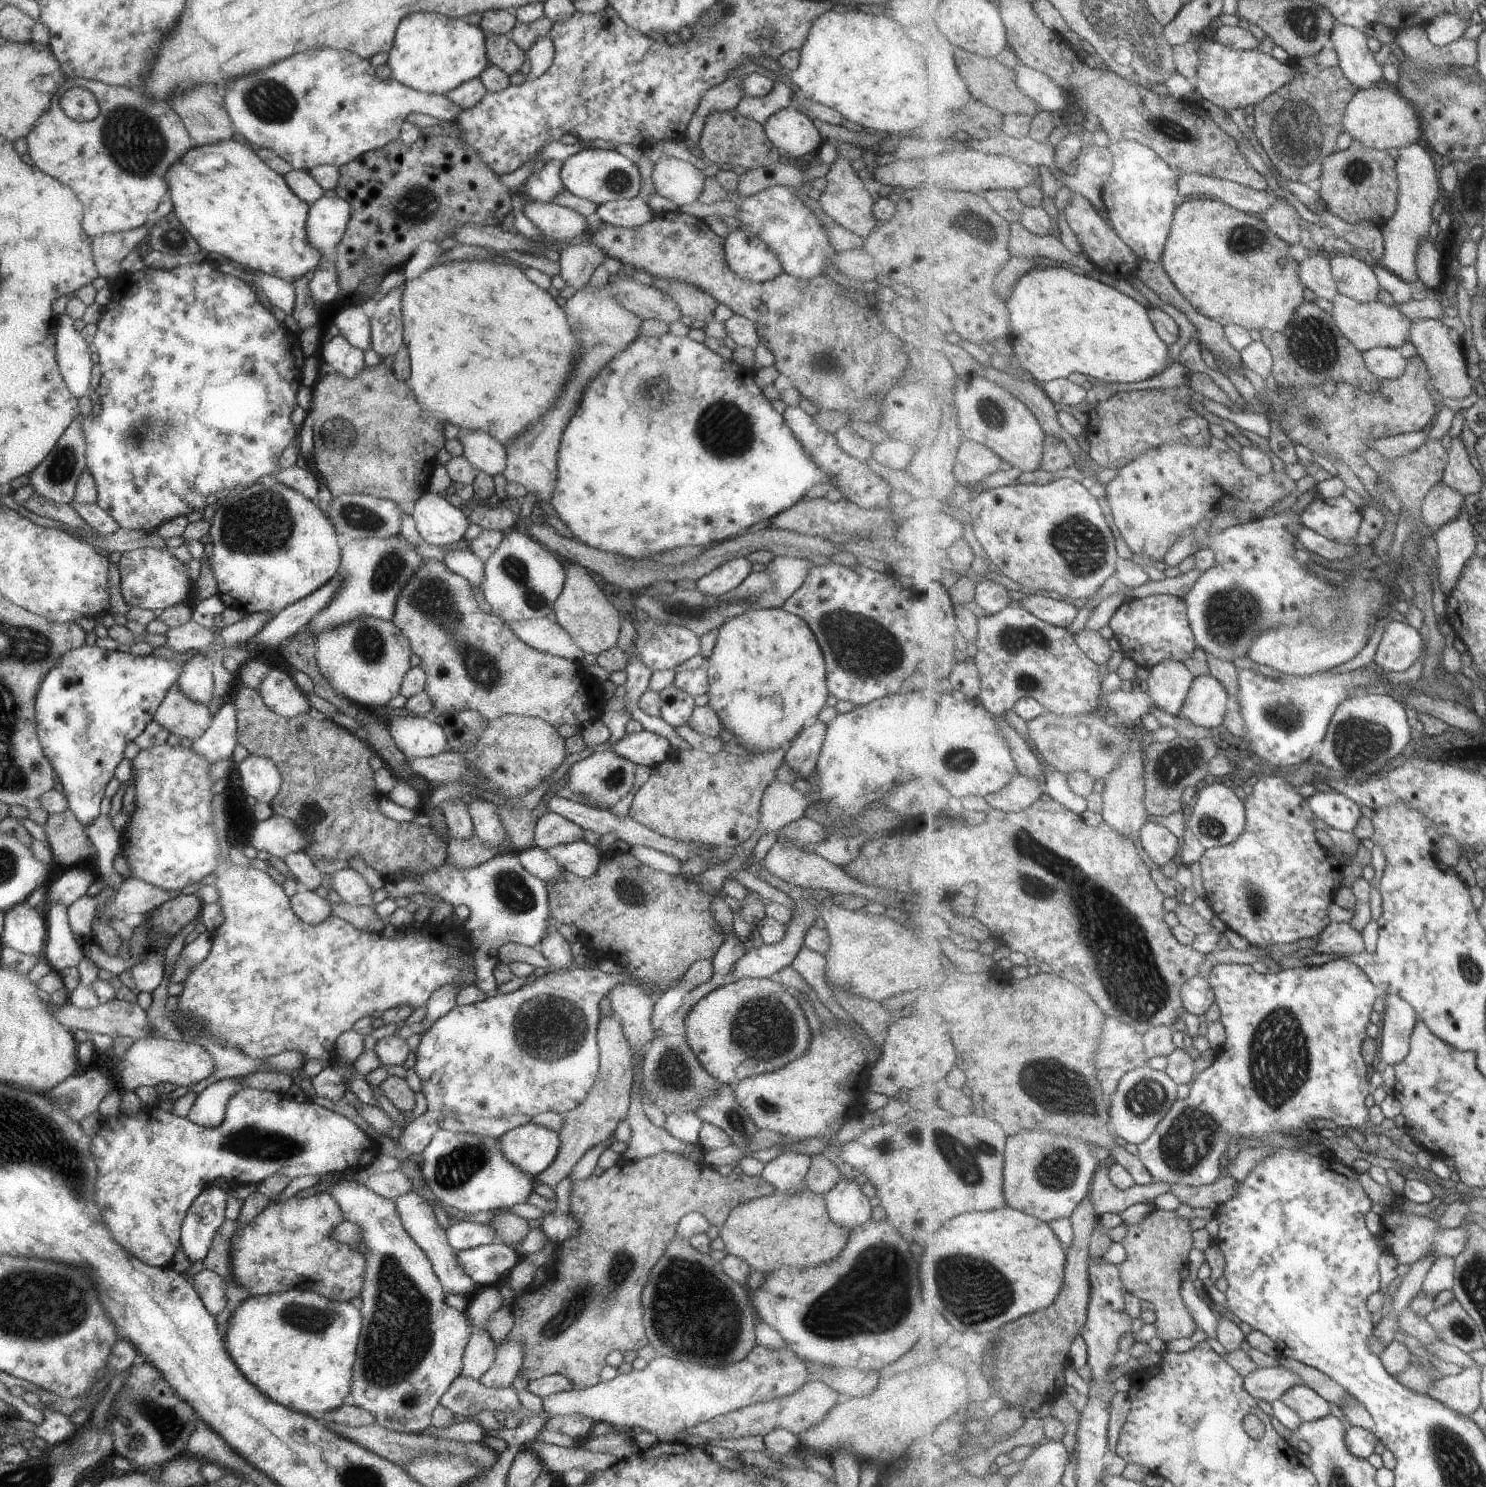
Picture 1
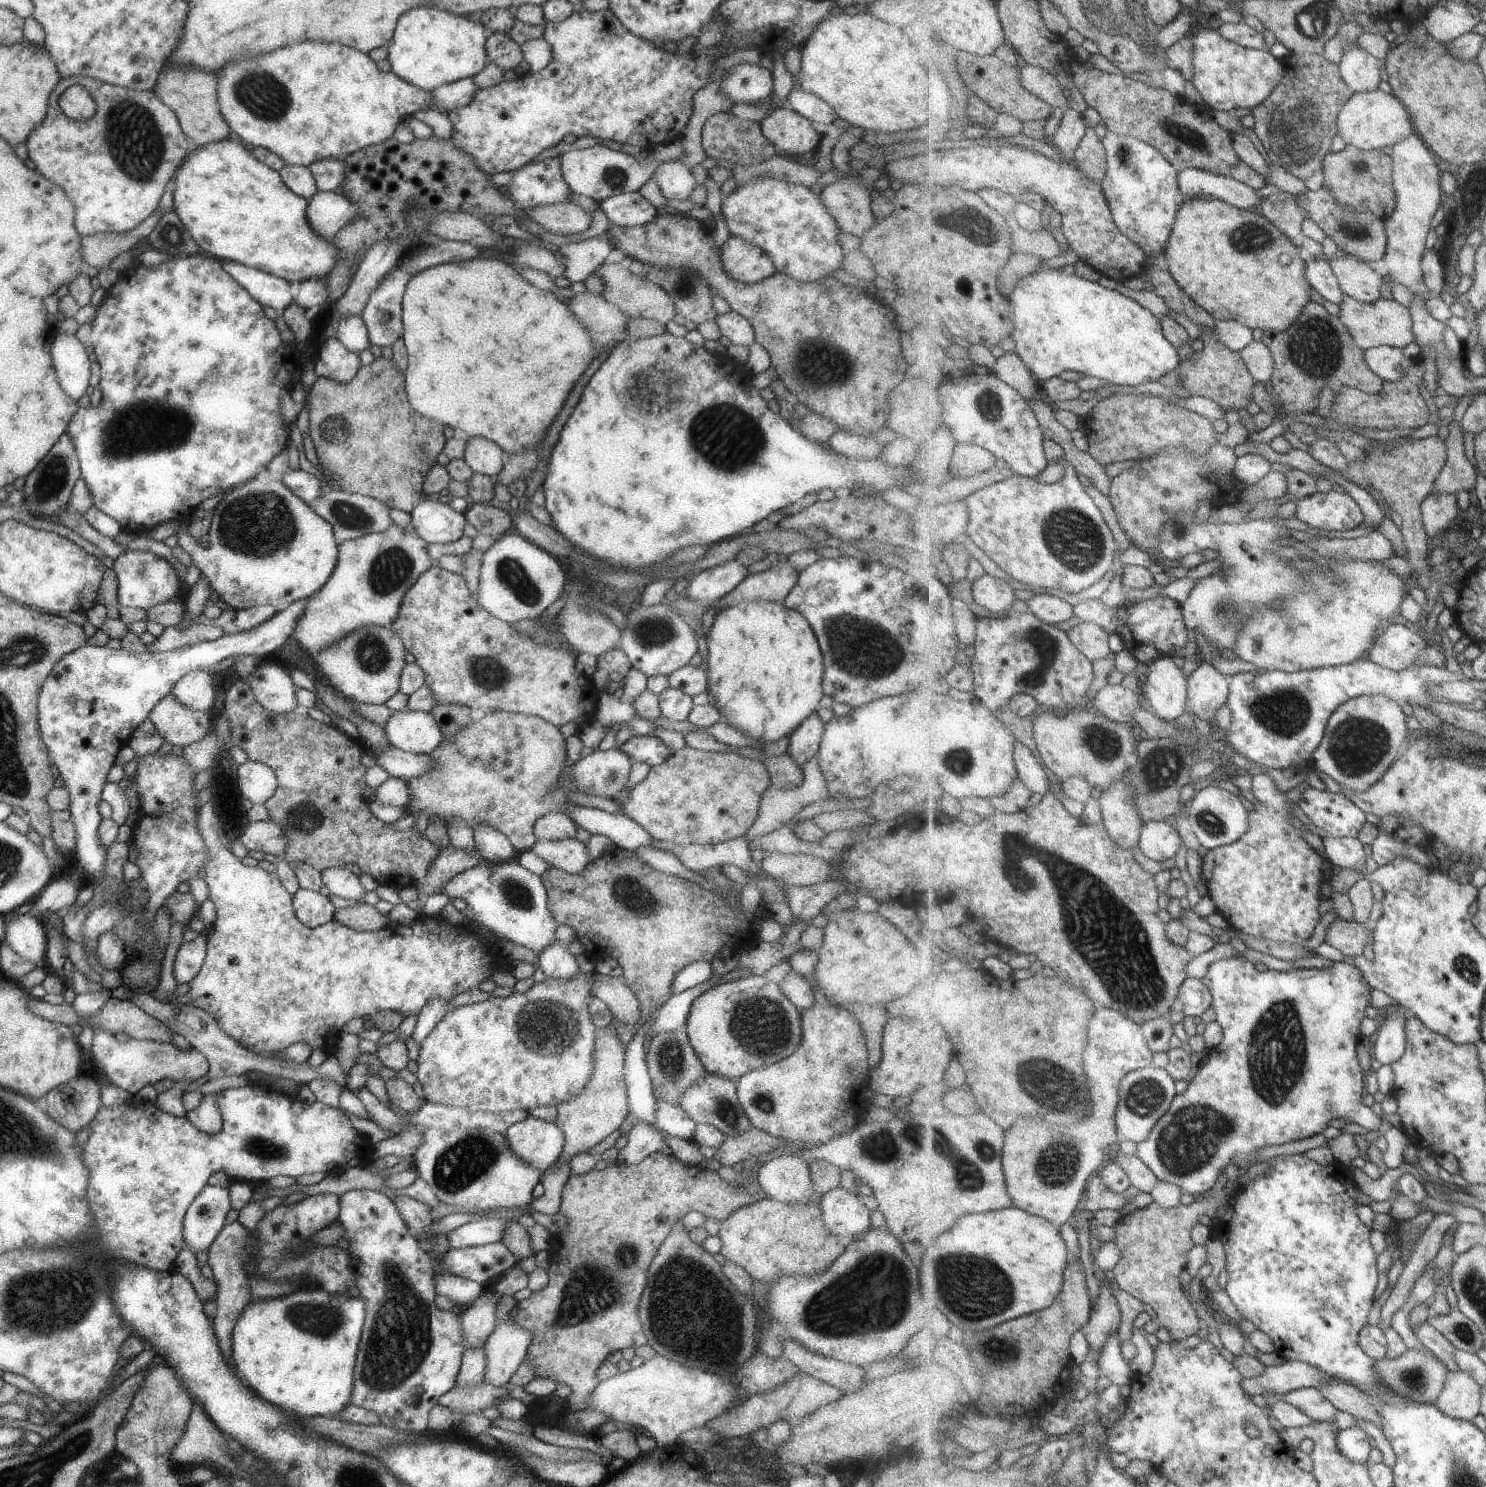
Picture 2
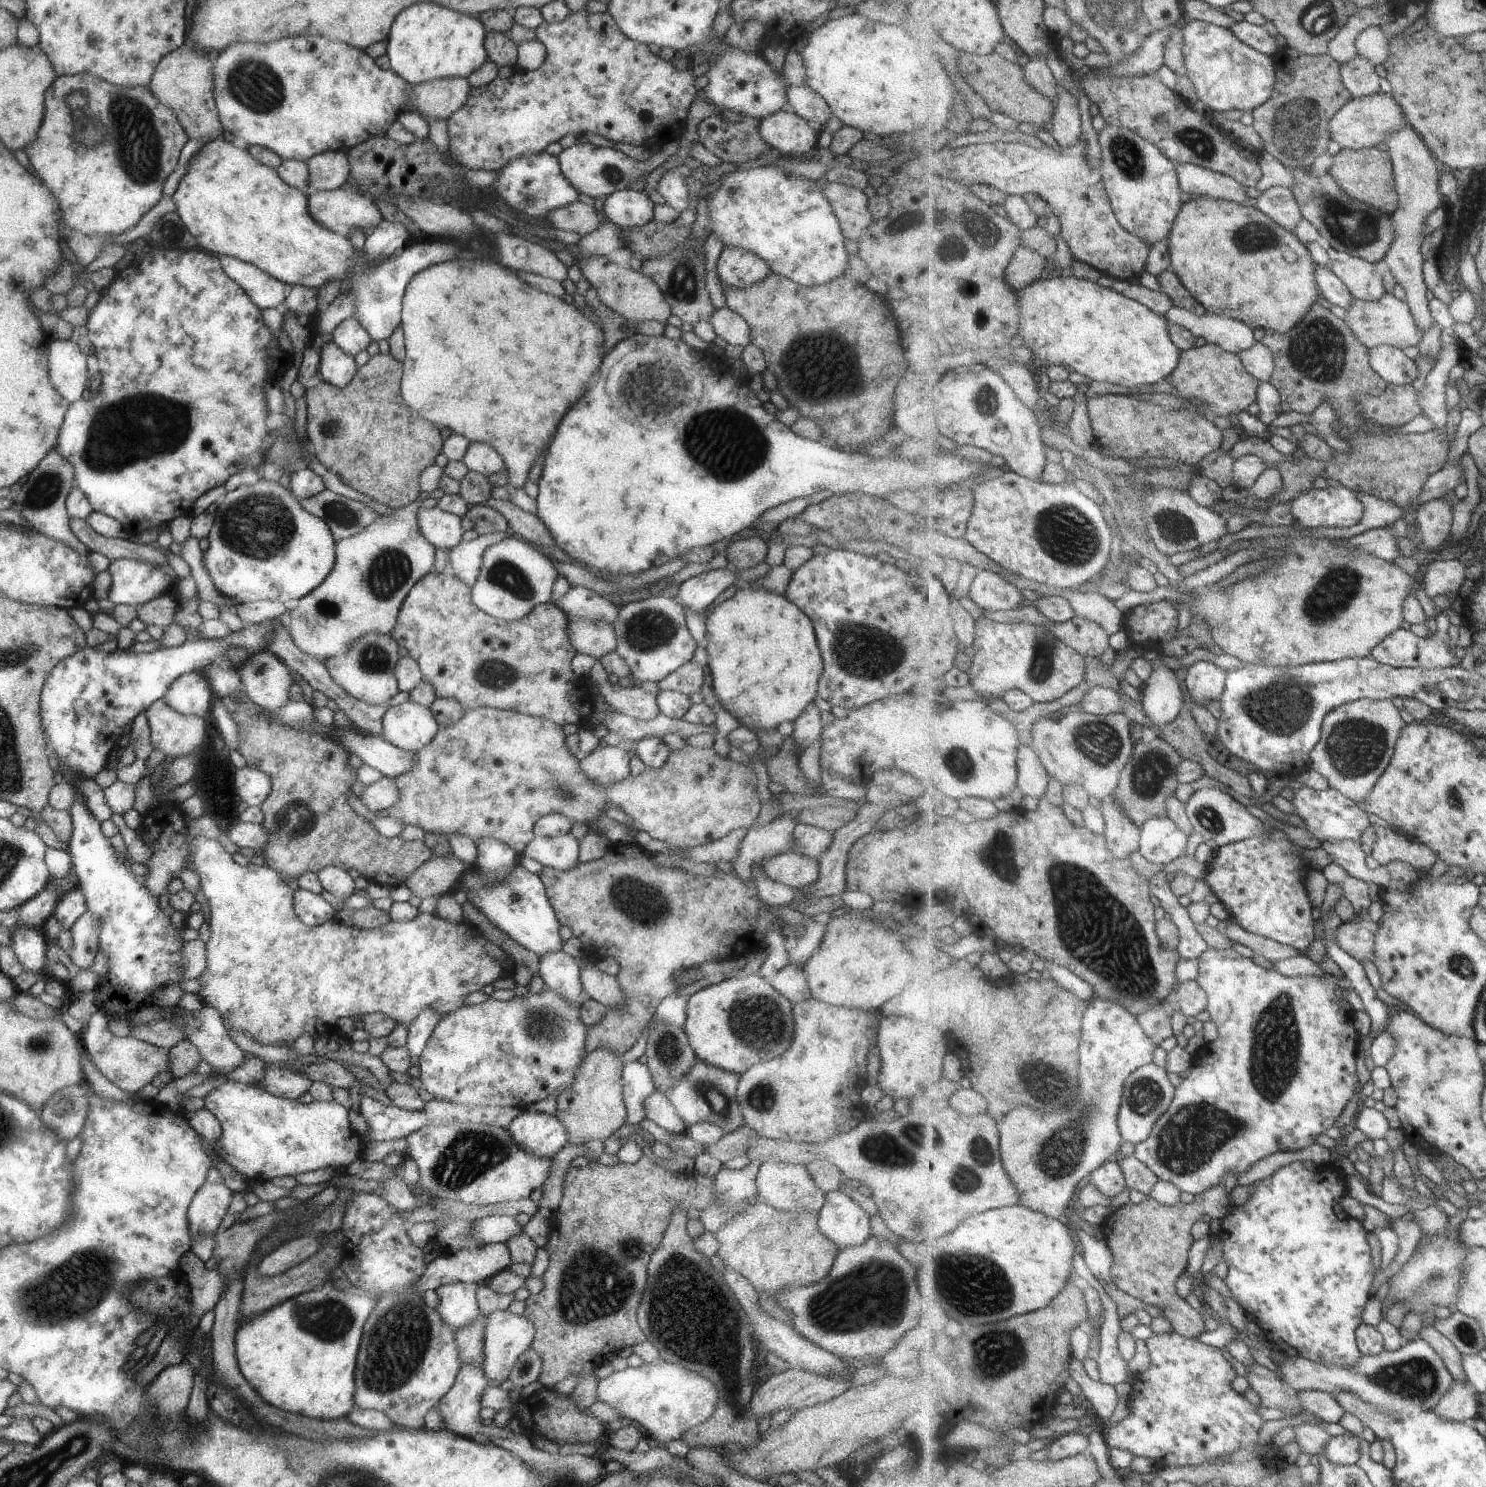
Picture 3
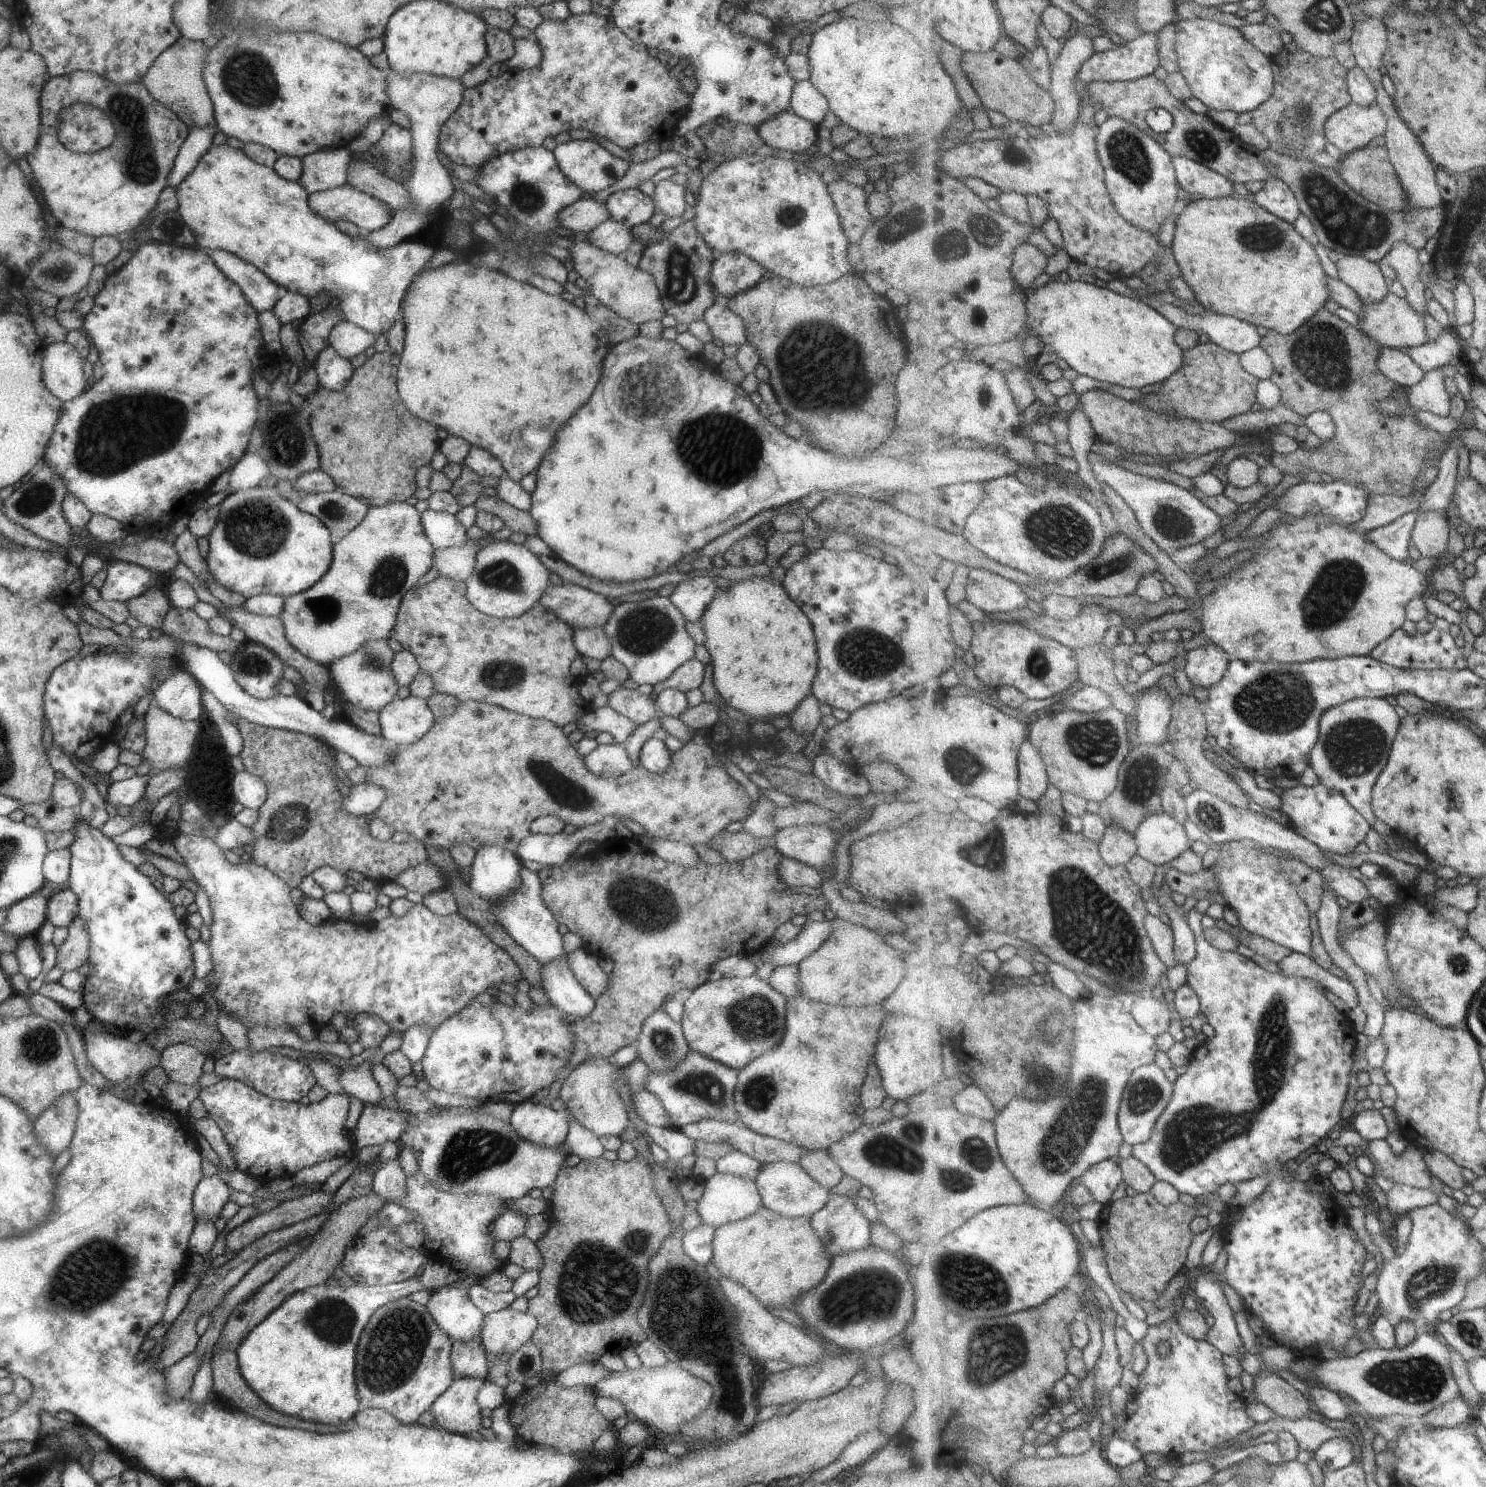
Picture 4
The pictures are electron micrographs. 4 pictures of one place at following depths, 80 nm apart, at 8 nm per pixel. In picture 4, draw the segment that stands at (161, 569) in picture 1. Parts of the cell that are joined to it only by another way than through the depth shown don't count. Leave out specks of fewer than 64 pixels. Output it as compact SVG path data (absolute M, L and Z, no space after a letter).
M111 558L106 562L106 577L102 587L97 589L104 601L125 603L157 585L157 574L149 569Z

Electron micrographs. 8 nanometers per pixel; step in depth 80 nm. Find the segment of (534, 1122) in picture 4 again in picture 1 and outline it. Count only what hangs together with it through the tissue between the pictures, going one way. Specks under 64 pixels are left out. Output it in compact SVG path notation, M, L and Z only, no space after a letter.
M533 1122L504 1132L497 1140L503 1158L532 1177L553 1162L560 1145L558 1132Z

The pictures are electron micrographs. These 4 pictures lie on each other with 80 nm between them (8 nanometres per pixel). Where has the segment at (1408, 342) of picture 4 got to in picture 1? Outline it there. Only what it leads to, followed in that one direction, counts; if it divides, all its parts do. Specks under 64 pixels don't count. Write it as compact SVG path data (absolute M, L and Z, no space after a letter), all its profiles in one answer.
M1337 294L1332 300L1331 314L1339 330L1361 351L1377 347L1391 347L1400 349L1410 340L1412 333L1411 318L1401 312L1396 306L1386 306L1379 301L1374 303L1360 303L1348 296Z

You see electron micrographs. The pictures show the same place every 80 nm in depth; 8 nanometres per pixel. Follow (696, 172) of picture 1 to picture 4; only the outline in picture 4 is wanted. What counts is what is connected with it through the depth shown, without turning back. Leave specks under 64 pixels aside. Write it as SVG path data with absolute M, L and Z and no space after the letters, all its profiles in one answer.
M671 179L660 180L654 186L652 201L655 211L660 210L667 218L688 214L689 210L683 199L686 190Z

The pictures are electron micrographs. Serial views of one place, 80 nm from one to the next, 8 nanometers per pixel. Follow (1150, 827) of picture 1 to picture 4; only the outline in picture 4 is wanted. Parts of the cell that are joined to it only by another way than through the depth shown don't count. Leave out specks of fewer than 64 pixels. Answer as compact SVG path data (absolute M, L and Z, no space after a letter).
M1165 812L1146 818L1135 838L1138 854L1157 866L1173 862L1191 848L1187 830L1175 817Z

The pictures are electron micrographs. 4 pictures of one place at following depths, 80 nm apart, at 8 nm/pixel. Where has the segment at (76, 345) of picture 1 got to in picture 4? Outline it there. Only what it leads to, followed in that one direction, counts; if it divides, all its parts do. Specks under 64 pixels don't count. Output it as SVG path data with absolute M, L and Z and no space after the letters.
M65 341L49 343L42 354L42 381L60 401L78 397L85 388L84 358Z

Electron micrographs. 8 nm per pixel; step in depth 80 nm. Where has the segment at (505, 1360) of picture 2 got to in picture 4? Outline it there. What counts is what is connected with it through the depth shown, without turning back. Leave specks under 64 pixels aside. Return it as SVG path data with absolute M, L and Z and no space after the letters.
M508 1306L483 1316L481 1326L478 1338L485 1350L487 1363L493 1363L498 1355L509 1358L524 1342L529 1341L536 1328L536 1320L530 1314L514 1311Z

